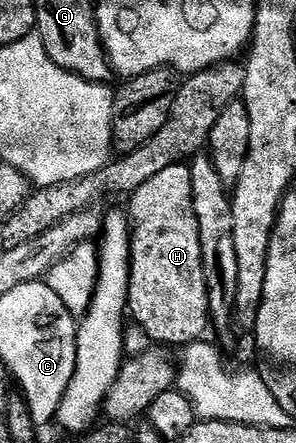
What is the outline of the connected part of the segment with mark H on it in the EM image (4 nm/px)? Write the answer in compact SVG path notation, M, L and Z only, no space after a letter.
M190 165L164 168L157 172L153 180L141 184L141 188L137 188L135 193L130 195L129 202L129 218L133 223L133 265L127 297L130 317L135 317L134 325L140 326L152 343L162 344L167 348L186 348L206 335L203 333L209 330L211 321L205 272L201 264L201 236L197 228L197 212L193 212Z

